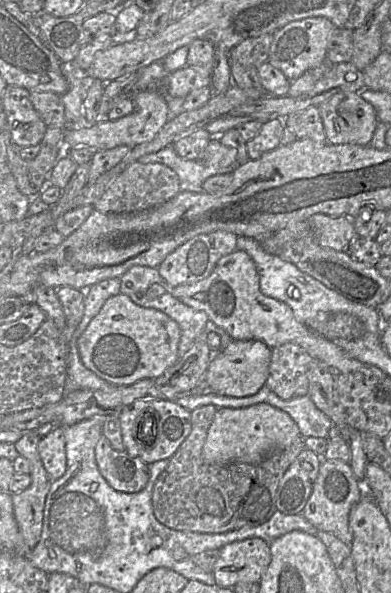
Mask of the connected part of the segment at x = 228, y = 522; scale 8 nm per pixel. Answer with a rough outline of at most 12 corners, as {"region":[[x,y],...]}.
{"region":[[217,409],[189,435],[155,481],[168,528],[217,534],[265,523],[300,435],[257,464],[209,464]]}

